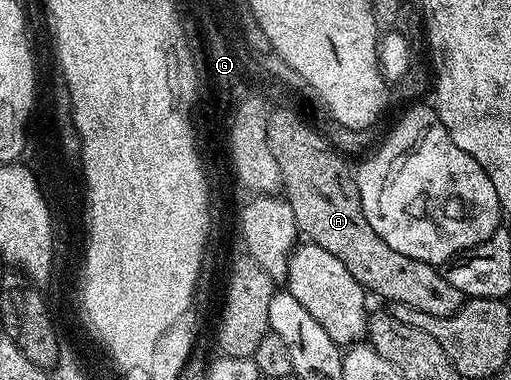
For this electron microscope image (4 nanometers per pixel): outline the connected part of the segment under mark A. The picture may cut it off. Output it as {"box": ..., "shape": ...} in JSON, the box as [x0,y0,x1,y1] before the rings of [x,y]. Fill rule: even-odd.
{"box":[271,114,465,317],"shape":[[[278,114],[271,126],[271,143],[274,143],[283,178],[281,187],[284,192],[287,190],[285,198],[293,209],[300,232],[310,242],[321,245],[321,249],[329,249],[329,253],[353,273],[364,291],[388,299],[388,304],[409,305],[433,317],[449,317],[460,311],[465,302],[461,289],[449,285],[436,264],[405,257],[405,253],[389,249],[389,245],[373,233],[363,216],[355,176],[352,168],[347,168],[348,160],[330,154],[320,138],[312,135],[314,128],[305,129],[287,114]]]}

